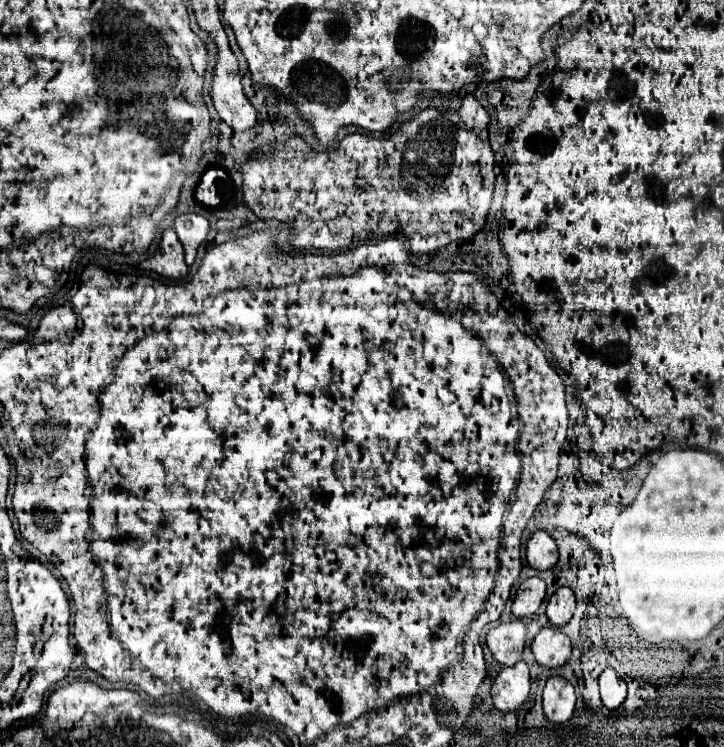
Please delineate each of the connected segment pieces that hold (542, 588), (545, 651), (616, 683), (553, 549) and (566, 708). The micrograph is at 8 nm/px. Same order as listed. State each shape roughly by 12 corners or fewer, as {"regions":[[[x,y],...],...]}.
{"regions":[[[540,577],[526,579],[514,597],[514,617],[538,611],[546,595]],[[556,627],[532,641],[536,661],[562,667],[572,653],[570,639]],[[612,667],[600,675],[600,695],[608,709],[618,709],[626,683]],[[546,531],[526,543],[526,561],[538,571],[558,563],[558,545]],[[556,675],[544,685],[544,715],[552,725],[566,725],[576,693]]]}

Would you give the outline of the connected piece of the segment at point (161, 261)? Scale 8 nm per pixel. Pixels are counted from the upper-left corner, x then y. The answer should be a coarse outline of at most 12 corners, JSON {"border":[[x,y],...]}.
{"border":[[174,229],[164,231],[158,253],[142,267],[162,277],[188,275]]}

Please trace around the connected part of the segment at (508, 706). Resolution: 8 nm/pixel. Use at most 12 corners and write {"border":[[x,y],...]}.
{"border":[[524,661],[500,669],[492,699],[502,713],[516,711],[530,693]]}

